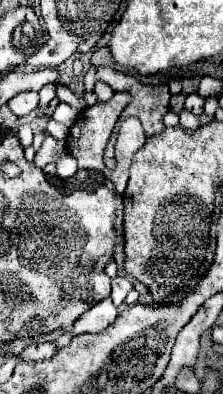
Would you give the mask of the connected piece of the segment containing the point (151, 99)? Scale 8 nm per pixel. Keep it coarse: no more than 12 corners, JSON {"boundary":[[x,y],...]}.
{"boundary":[[105,66],[97,78],[131,94],[121,118],[137,116],[147,136],[165,128],[171,98],[165,84],[147,86]]}

